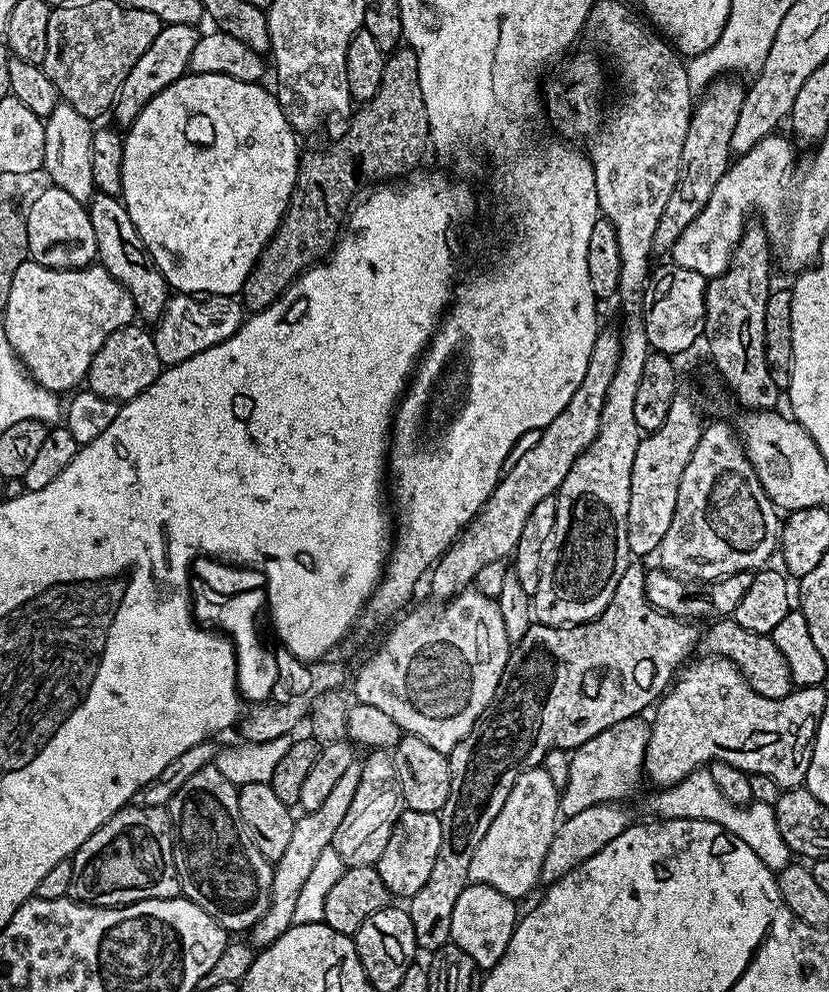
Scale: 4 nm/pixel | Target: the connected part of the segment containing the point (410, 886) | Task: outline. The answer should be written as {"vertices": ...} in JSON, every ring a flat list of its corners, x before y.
{"vertices":[[422,810,401,811,390,834,390,842,386,842,382,858,378,858,374,865,393,897,411,898,418,894,418,890,422,890,422,886,426,886,426,878,430,878,430,870,434,870,434,858,438,858,438,846,441,842,442,822,437,813]]}

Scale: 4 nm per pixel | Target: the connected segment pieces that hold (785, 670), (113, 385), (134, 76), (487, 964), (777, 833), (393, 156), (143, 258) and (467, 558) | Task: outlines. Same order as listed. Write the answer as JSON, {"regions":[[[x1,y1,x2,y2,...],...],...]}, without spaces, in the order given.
{"regions":[[[725,618,717,620,711,625,709,632,705,631,702,636,703,647,706,648,711,655,721,659,728,660,740,673,744,675,744,680,755,692,762,694,762,698,786,698,794,690,792,675,790,674,790,666,786,666,786,658,782,658,782,652,778,650,778,646,774,646,771,635,763,636,762,634,754,634,754,630,745,630,743,626,738,626,735,618]],[[136,322,122,326,114,330,106,342,102,342,102,350,98,350,98,354,94,354,94,362,90,362,86,377,87,391,102,398,127,402,142,394,142,390,149,388,160,377,162,365,152,341,152,332,139,326,144,327]],[[164,24,161,27,158,38,154,38,154,42,150,42,146,54,142,54,142,58,138,58,138,62,134,62,134,70,130,70,130,74,126,74,126,82,122,82,114,105,117,125,132,124,134,118,138,118,138,114,142,114,146,102,150,102,150,98,154,98,154,94,166,90,166,86,170,86,170,82,174,82,189,71,190,54,194,52,197,39,197,29,190,25]],[[469,882,458,894,458,902,454,902,454,914,450,917,451,943,457,944,481,970,487,970,506,954,506,946,510,946,510,938,516,929,518,919,517,901,502,894,500,890,494,890,494,886,474,884]],[[697,770,689,776,684,776,682,782,673,784,670,788,653,791,648,800,648,808,653,817,661,820,705,820,722,826,730,834,742,838,758,858,774,874,779,874,793,859,793,852,786,846,786,838,782,838,782,830,778,830,776,809,771,804,749,802,745,805,730,802,722,790,714,783,711,771]],[[410,46,396,48,385,59,384,73,378,94,374,98,363,101,353,111,350,127,343,133,344,137,333,148,324,148,321,152,305,151,300,157,296,185,288,203,286,214,278,226,278,230,270,238,270,242,257,258,256,265,250,270,246,282,238,293,245,309,249,313,266,310,276,301,277,296,296,279,300,273,311,268,313,264,323,261,336,243,342,225,349,211,348,199,356,188,356,175,384,176,380,178,398,178,408,174,417,167,416,164,424,156,424,144,429,143,428,119,426,118,426,102,422,102,422,86,418,82,418,66,420,56]],[[96,192,92,199,87,201,86,207,90,214,90,226,94,226,99,264,130,294,130,298,134,300,136,315,141,321,159,320,170,299,168,282,146,250,138,230,134,230,134,222,130,222,130,214,123,199,120,196]],[[601,327,596,334,594,350,590,350,586,374,582,377,578,390,574,390,574,398,566,402,566,410,562,410,562,414,558,414,558,418,550,422,550,426,543,428,533,439,537,440,524,453,521,451,511,461,480,513,432,565,430,580,432,576,432,596,436,599,433,601,451,600,475,581,482,566,499,560,507,561,511,557,534,506,538,506,542,498,550,498,559,492,566,474,570,474,570,466,587,450,590,442,594,442,598,426,602,422,602,406,606,406,606,390,610,390,619,357,620,328]]]}

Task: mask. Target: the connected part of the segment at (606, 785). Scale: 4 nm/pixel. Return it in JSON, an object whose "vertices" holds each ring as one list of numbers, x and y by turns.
{"vertices":[[631,716,590,738,571,753,569,778,560,793,560,816,573,816,586,806,623,801,642,780,644,755,648,745,649,721]]}

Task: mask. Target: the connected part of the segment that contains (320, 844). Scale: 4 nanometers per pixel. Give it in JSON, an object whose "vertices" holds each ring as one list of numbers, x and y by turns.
{"vertices":[[353,762,342,773,342,779,333,787,332,793,323,800,322,806,318,806,318,810,310,810,295,817,296,825,294,834,290,834,290,843,286,845,282,858,274,861,268,909,250,930,251,943,257,949,270,947,286,929,292,927,298,893,306,883,306,878,310,878,310,870,314,870,314,866,318,863,318,854,322,854,322,850,332,848,332,840,336,837,342,818,346,818,346,810,350,810,350,802,354,802,354,790,358,788,358,781,361,778,360,764]]}

